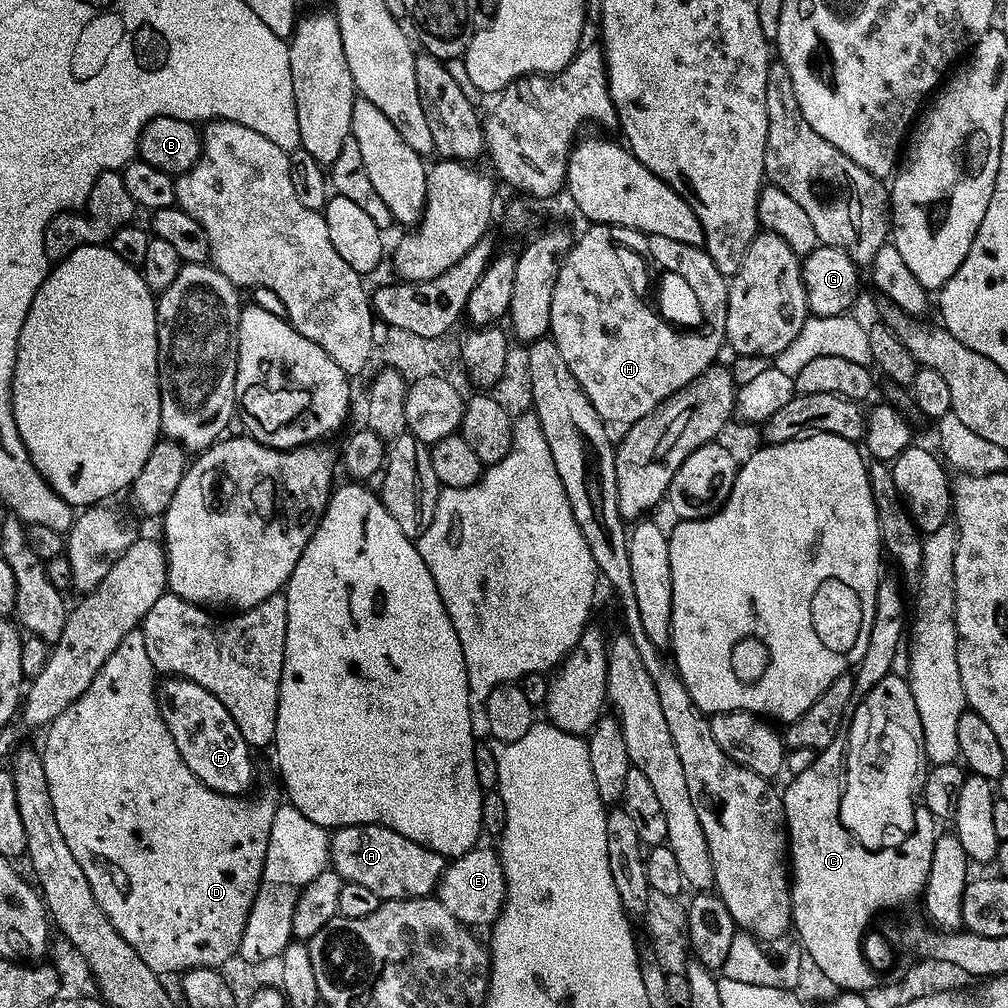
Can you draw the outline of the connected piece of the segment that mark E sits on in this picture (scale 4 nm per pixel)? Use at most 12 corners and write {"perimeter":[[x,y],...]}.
{"perimeter":[[495,847],[447,865],[438,899],[464,925],[493,927],[508,906]]}

